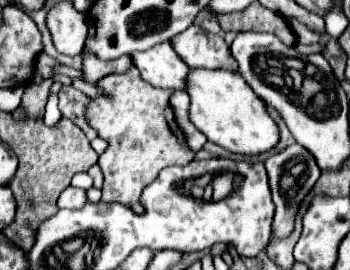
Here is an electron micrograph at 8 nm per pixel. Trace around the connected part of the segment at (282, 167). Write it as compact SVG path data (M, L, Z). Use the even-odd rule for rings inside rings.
M293 144L293 146L285 148L283 152L273 154L265 162L265 168L267 168L269 188L271 188L271 196L273 196L273 204L275 204L275 216L273 216L273 226L271 226L271 240L283 240L283 238L287 238L293 232L299 208L301 208L305 196L313 190L315 182L319 180L321 170L317 168L313 156L299 144Z

